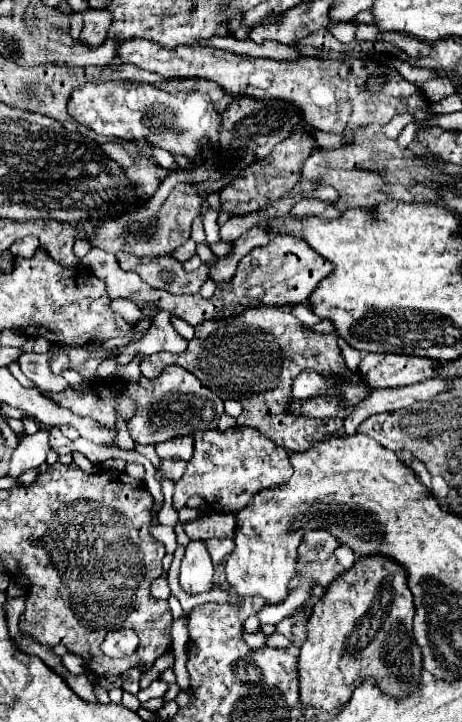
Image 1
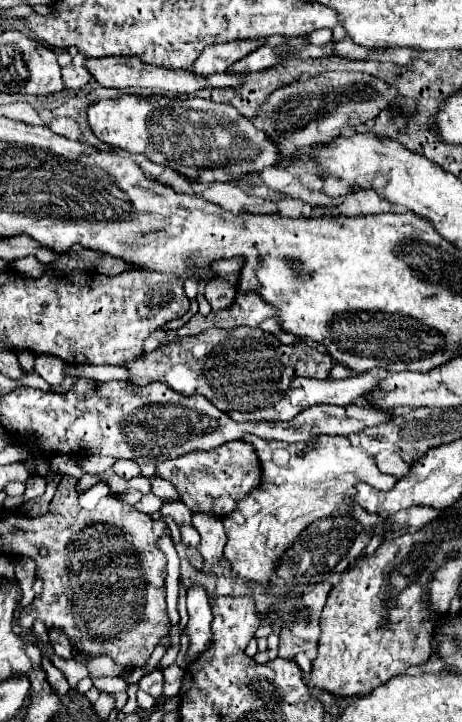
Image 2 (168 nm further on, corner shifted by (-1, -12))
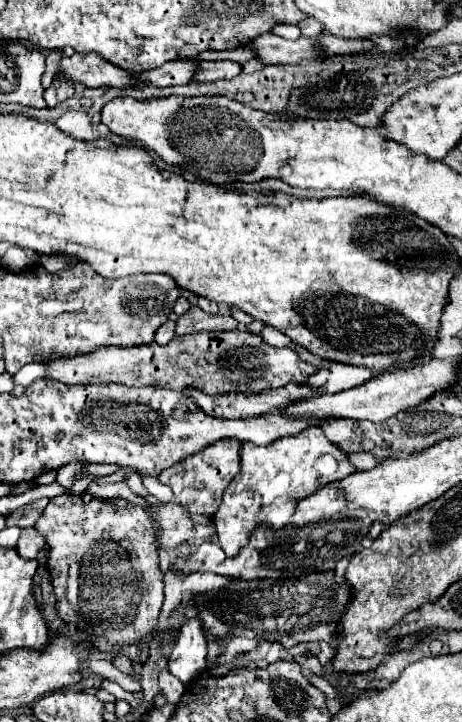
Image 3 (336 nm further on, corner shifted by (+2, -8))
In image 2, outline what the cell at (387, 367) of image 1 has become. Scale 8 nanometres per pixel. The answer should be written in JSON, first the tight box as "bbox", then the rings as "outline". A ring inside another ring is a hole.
{"bbox":[250,368,380,420],"outline":[[[378,368],[368,370],[364,374],[358,376],[350,376],[344,380],[306,380],[306,378],[298,378],[290,384],[290,390],[284,394],[282,400],[278,400],[274,406],[250,412],[250,420],[292,420],[298,412],[314,406],[314,404],[334,404],[334,406],[348,406],[348,404],[356,404],[358,400],[362,400],[362,396],[366,396],[366,392],[370,392],[370,388],[374,388],[374,384],[378,384],[380,376],[378,376]]]}

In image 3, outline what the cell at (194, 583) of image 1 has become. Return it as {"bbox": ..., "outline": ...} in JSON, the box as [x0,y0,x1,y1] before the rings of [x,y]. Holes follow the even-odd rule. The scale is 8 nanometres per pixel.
{"bbox":[167,616,209,682],"outline":[[[199,616],[187,618],[187,622],[181,626],[175,648],[169,656],[169,664],[167,664],[169,672],[177,676],[181,682],[187,682],[195,674],[205,670],[207,642],[209,642],[207,632],[203,632],[203,624],[199,624]]]}

